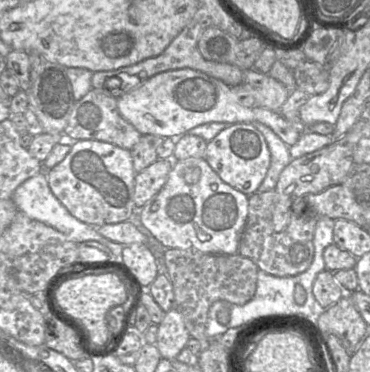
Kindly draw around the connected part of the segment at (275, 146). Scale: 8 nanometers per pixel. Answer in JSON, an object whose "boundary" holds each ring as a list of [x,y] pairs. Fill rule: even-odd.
{"boundary":[[[262,123],[250,124],[253,124],[262,133],[271,155],[267,175],[257,191],[263,193],[275,189],[281,172],[291,162],[290,147],[266,125]]]}

